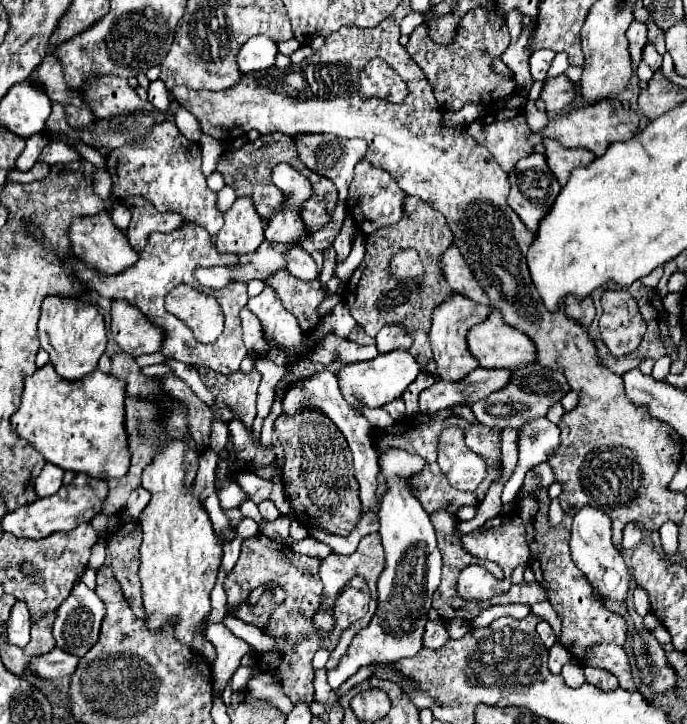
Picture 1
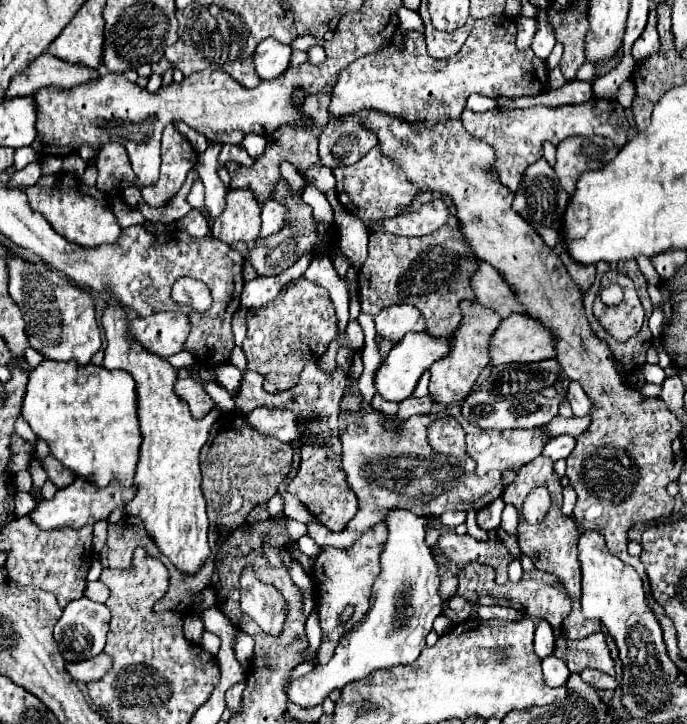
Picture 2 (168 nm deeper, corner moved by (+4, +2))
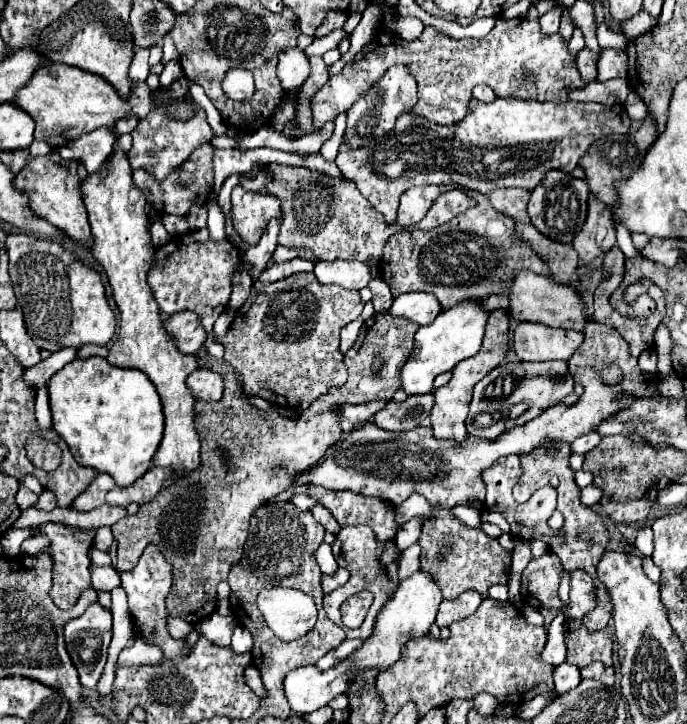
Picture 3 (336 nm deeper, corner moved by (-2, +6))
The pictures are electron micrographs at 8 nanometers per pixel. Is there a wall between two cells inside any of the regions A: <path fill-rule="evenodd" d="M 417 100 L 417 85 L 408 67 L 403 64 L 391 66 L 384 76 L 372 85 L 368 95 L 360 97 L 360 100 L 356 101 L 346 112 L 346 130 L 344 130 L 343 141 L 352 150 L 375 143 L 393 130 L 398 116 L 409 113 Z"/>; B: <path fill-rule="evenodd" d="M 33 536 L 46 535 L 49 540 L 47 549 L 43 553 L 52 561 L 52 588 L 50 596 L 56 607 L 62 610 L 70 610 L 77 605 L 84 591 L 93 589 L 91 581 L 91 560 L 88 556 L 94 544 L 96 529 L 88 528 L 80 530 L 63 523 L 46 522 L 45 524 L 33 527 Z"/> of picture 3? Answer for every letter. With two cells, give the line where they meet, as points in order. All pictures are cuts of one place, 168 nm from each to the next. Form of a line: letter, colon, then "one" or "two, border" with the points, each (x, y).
A: one
B: one

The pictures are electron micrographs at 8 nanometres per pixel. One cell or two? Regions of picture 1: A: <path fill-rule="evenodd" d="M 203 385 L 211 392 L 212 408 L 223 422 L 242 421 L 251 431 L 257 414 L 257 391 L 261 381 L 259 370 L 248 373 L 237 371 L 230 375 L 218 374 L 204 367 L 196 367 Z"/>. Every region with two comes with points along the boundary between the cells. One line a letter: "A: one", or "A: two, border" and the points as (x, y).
A: one

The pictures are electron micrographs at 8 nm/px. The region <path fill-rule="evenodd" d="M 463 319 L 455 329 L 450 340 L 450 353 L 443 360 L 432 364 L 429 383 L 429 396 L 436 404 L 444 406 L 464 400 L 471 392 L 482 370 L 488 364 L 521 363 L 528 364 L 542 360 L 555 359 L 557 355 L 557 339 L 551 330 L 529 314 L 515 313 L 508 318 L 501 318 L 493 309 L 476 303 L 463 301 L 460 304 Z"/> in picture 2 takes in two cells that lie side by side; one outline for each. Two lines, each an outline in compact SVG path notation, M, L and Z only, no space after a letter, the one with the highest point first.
M463 301L460 309L463 319L452 333L449 356L438 360L438 363L432 364L432 367L429 368L431 373L429 396L434 403L444 404L447 407L464 400L471 393L470 390L482 370L491 363L492 335L497 331L503 319L493 309L481 306L478 301L476 303Z
M515 313L508 316L508 318L502 319L497 331L492 335L490 352L491 364L494 366L540 362L555 359L557 355L557 339L548 327L539 323L539 320L531 318L529 314L519 315Z

